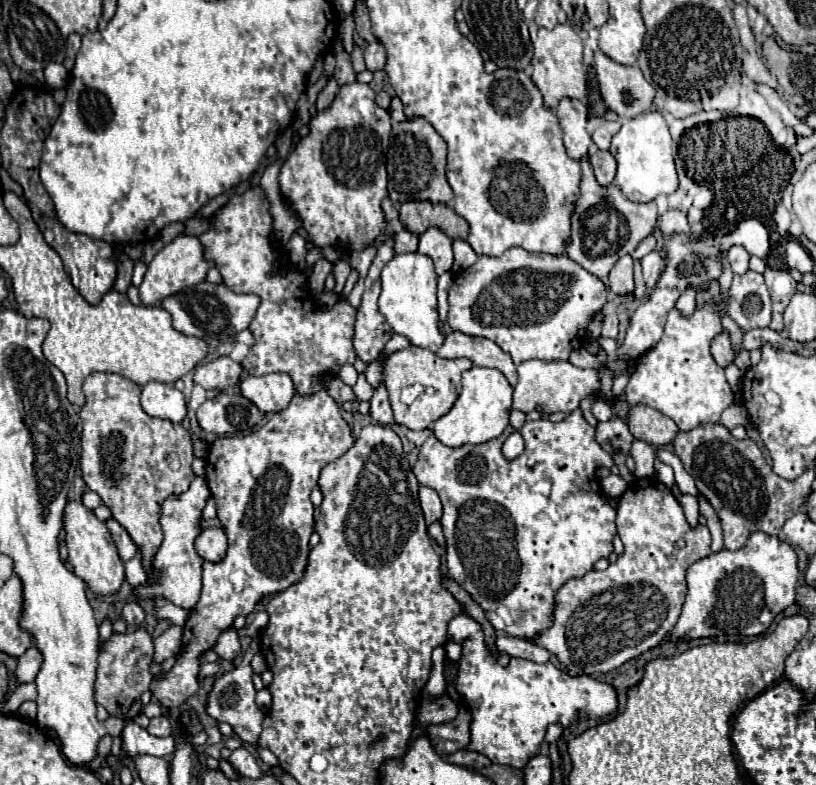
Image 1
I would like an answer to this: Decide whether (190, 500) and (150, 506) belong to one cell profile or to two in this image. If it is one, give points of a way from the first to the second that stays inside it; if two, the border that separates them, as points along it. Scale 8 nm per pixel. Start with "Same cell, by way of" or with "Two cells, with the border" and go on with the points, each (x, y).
Two cells, with the border (152, 561), (163, 540), (160, 524), (161, 505), (168, 496), (186, 492), (195, 476)

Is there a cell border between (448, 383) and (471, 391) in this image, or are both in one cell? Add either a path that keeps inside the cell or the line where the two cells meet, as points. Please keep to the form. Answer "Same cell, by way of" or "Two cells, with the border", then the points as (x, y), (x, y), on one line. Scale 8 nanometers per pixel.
Two cells, with the border (431, 429), (432, 424), (438, 418), (447, 414), (456, 403), (456, 400), (458, 400), (462, 389), (462, 374), (472, 368), (473, 365)

